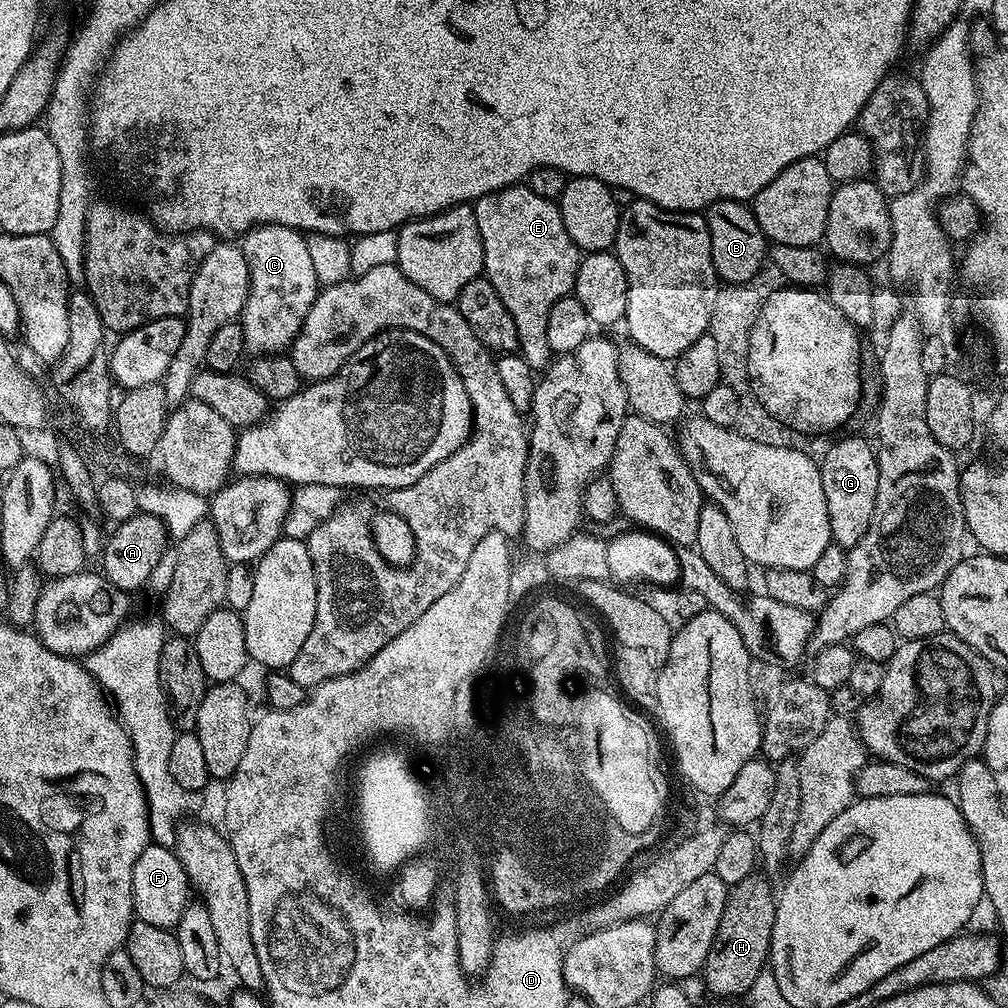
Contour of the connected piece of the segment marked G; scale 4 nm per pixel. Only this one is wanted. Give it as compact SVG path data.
M848 436L832 444L819 461L822 494L826 494L826 514L830 518L832 543L850 549L866 534L870 518L874 518L874 502L878 494L878 462L876 448L860 436Z

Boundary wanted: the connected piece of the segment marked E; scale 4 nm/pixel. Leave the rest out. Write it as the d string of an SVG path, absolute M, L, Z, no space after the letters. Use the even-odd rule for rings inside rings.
M523 183L486 194L475 201L474 207L484 247L483 275L502 298L502 306L510 310L510 318L514 318L518 355L534 373L543 373L554 359L546 331L550 310L554 302L573 295L582 259L580 247L566 234L559 203L534 194Z

